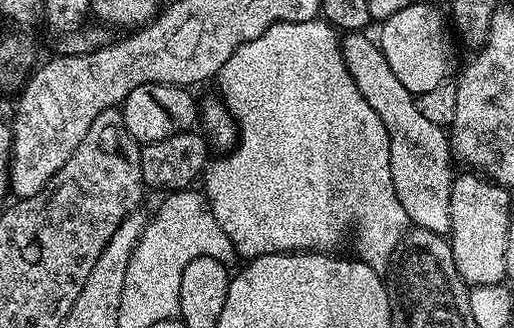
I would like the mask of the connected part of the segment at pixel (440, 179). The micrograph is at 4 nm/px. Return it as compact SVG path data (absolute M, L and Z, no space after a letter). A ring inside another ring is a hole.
M350 31L343 36L340 48L358 93L366 97L366 105L378 113L390 141L390 177L394 177L394 193L406 209L409 224L424 227L447 236L452 230L450 193L454 178L454 156L445 128L434 125L416 104L412 93L398 81L397 74L383 56L379 42L364 31Z

